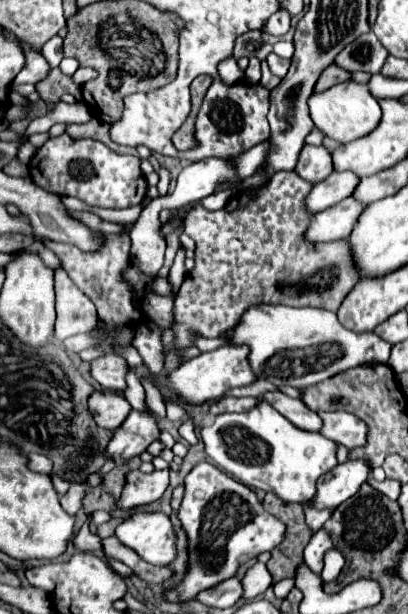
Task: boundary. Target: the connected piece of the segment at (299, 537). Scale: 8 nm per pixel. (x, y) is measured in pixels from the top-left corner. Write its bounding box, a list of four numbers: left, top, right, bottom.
[262,494,312,582]

